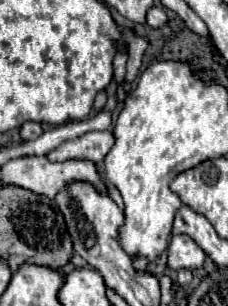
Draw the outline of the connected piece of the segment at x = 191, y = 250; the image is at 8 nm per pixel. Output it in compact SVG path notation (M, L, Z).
M178 235L170 239L168 247L168 267L178 271L178 269L198 269L202 267L206 255L200 251L200 245L188 237L188 235Z

